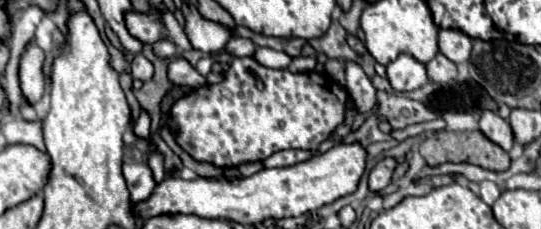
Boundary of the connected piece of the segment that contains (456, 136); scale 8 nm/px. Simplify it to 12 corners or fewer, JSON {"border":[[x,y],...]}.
{"border":[[441,130],[419,144],[429,166],[469,162],[505,172],[509,154],[479,130]]}

